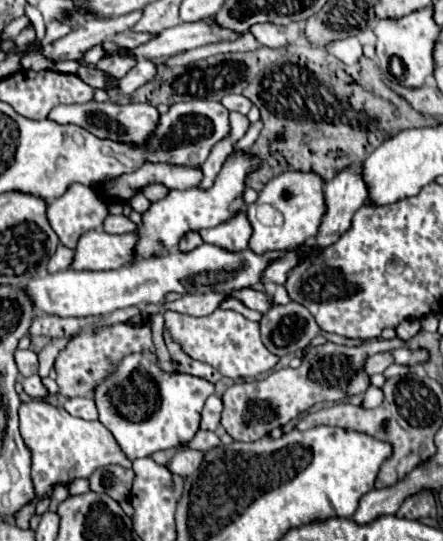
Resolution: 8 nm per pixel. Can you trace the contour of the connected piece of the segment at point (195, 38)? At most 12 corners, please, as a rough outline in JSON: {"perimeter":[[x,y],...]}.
{"perimeter":[[180,23],[122,49],[134,59],[172,57],[238,35],[214,23]]}

